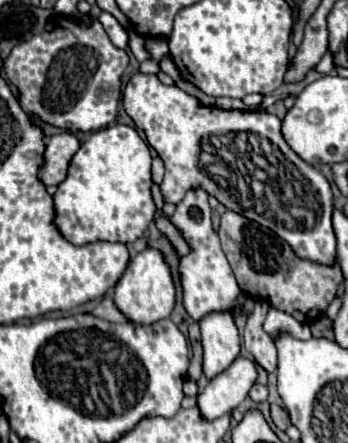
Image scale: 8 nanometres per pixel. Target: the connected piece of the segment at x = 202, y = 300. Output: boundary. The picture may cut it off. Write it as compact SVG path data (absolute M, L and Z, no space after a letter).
M201 187L189 189L187 195L177 203L177 209L171 217L175 227L179 227L185 239L191 243L191 253L181 257L181 281L183 281L183 305L189 317L193 317L195 321L199 321L201 317L213 311L231 311L241 293L235 275L221 251L219 237L213 231L207 197L209 195Z

